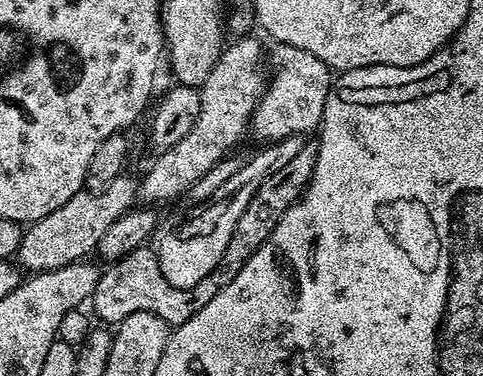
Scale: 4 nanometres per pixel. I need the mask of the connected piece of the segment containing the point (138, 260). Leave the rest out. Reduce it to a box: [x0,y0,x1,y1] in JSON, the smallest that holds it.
[92,246,225,328]

